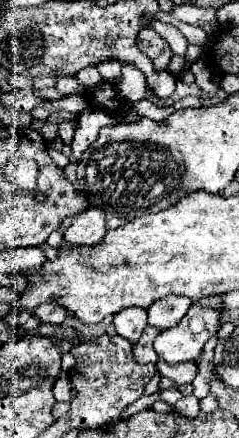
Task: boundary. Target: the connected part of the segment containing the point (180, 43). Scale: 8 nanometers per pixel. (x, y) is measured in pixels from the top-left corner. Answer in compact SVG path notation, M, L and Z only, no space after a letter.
M156 20L154 24L152 24L152 28L170 44L170 48L172 48L172 52L174 54L178 54L178 56L182 56L184 52L186 52L186 48L188 48L188 42L186 42L186 38L178 32L178 28L176 26L172 26L172 24L166 24L166 22L160 22L160 20Z

